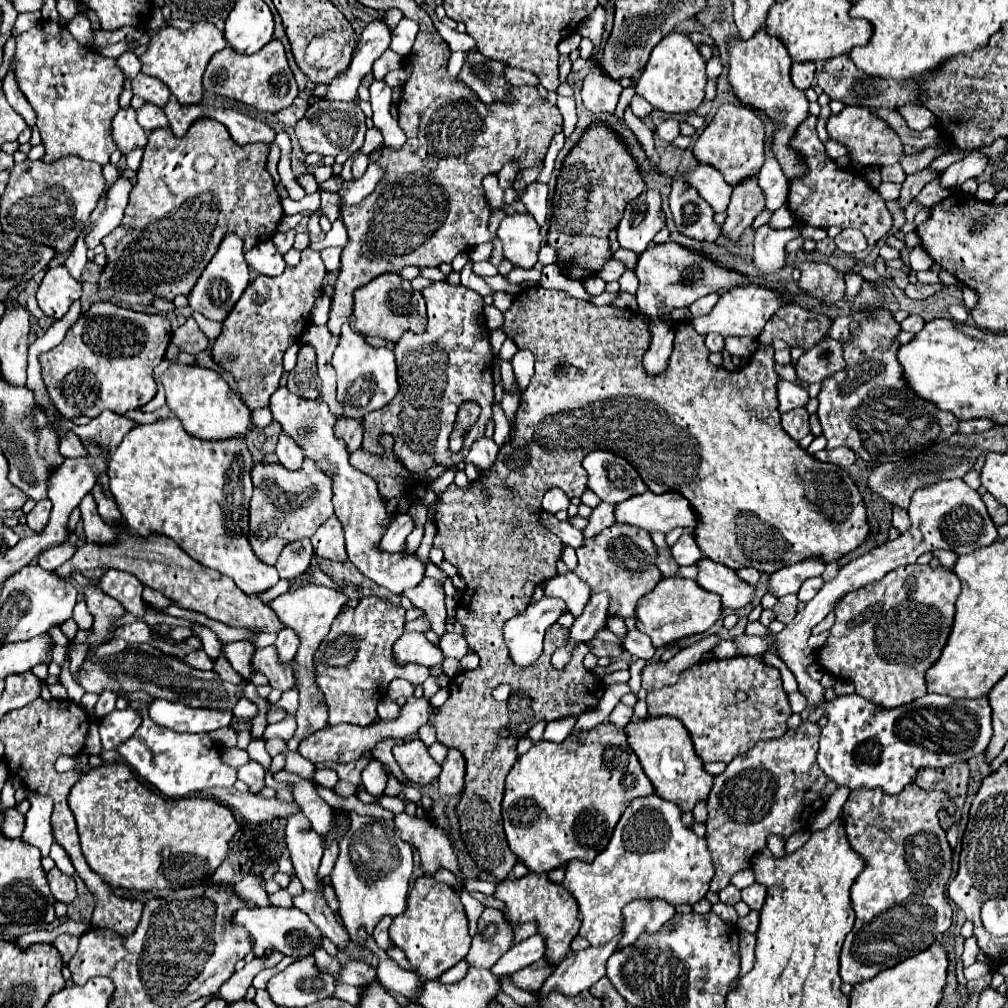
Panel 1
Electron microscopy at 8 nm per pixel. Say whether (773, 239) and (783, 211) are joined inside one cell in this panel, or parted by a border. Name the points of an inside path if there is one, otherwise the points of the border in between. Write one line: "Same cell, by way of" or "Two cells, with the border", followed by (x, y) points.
Two cells, with the border (767, 224), (770, 228), (782, 230), (785, 230), (786, 228), (795, 227), (798, 225)

